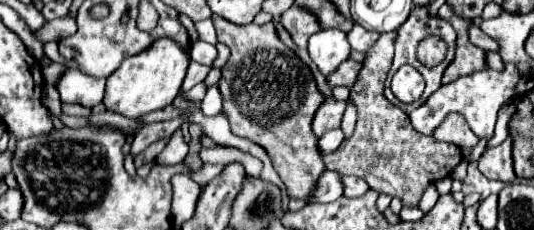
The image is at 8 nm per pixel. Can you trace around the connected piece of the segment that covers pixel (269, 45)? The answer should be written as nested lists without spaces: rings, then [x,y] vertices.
[[[213,17],[217,39],[231,49],[227,65],[221,69],[219,91],[223,97],[223,115],[229,119],[231,133],[261,145],[273,161],[275,171],[287,187],[289,197],[307,199],[309,189],[325,171],[319,151],[319,137],[311,129],[315,111],[325,97],[319,93],[309,67],[277,35],[273,23],[233,25]]]

